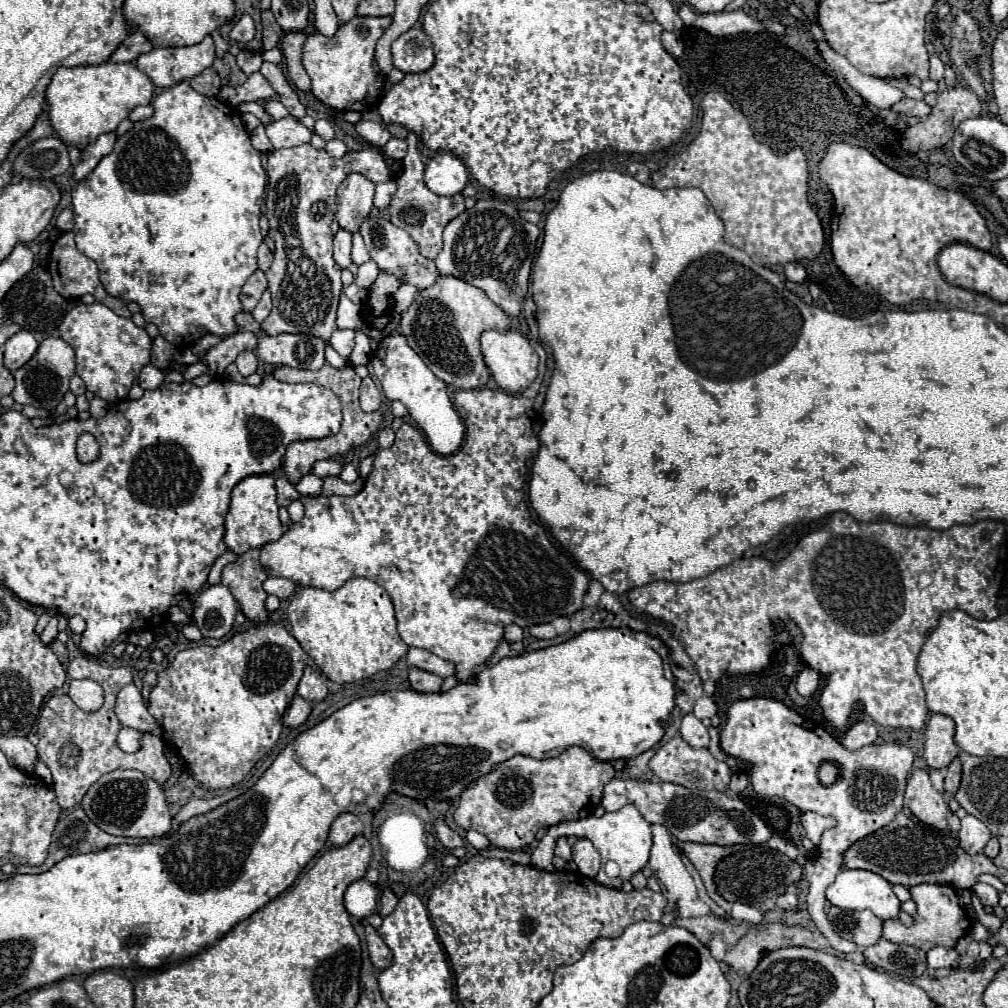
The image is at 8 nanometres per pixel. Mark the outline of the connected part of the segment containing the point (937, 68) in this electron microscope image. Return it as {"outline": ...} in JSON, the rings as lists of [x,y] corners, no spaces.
{"outline":[[[931,53],[929,55],[929,63],[931,63],[931,79],[935,79],[935,81],[941,81],[943,79],[943,69],[945,69],[945,65],[943,65],[943,61],[939,59],[939,55],[937,53]]]}

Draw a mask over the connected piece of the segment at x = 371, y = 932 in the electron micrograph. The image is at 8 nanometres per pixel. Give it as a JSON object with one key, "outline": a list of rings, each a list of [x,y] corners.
{"outline":[[[367,923],[365,925],[365,939],[367,939],[367,949],[369,949],[369,959],[377,969],[385,969],[391,965],[393,955],[389,947],[383,943],[383,939],[377,935],[377,931]]]}

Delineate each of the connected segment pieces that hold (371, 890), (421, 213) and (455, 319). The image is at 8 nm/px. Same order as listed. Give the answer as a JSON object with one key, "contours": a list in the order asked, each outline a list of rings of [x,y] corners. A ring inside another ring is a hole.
{"contours":[[[[365,879],[353,881],[345,891],[345,909],[349,915],[353,915],[357,919],[363,919],[363,917],[369,917],[371,913],[375,913],[377,901],[379,901],[377,887]]],[[[409,131],[407,143],[409,143],[409,151],[407,151],[407,155],[403,159],[403,173],[397,179],[397,193],[391,199],[389,215],[391,215],[393,225],[405,229],[411,235],[411,239],[417,243],[421,255],[425,255],[427,259],[435,259],[437,253],[443,247],[441,233],[443,233],[445,225],[465,211],[463,195],[459,193],[459,195],[451,195],[451,197],[441,197],[441,195],[431,193],[427,189],[427,185],[423,183],[423,163],[419,159],[417,135],[413,131]]],[[[441,275],[435,285],[417,293],[415,301],[401,315],[399,329],[409,347],[441,381],[453,385],[455,389],[477,389],[489,381],[489,371],[481,355],[479,335],[485,329],[509,329],[509,317],[487,297],[485,291],[453,275]]]]}

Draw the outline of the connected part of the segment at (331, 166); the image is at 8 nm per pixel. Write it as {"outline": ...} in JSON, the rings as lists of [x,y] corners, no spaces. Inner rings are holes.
{"outline":[[[303,143],[291,149],[277,149],[269,155],[267,159],[269,183],[265,193],[265,205],[267,205],[267,219],[269,219],[269,237],[275,241],[275,259],[269,271],[265,273],[273,297],[271,315],[261,323],[261,329],[267,335],[279,335],[279,333],[331,335],[331,331],[337,327],[335,311],[337,311],[343,285],[341,285],[341,267],[337,267],[333,259],[331,221],[335,215],[335,191],[339,183],[345,179],[345,175],[351,171],[363,173],[373,183],[391,181],[391,173],[387,175],[387,165],[383,161],[383,155],[375,149],[363,149],[363,151],[347,153],[343,159],[333,159],[323,149],[317,151],[309,143]]]}

